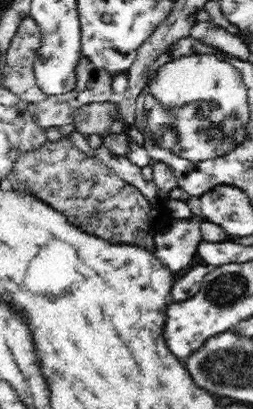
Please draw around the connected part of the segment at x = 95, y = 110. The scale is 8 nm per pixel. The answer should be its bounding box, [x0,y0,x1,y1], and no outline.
[74,102,119,138]

